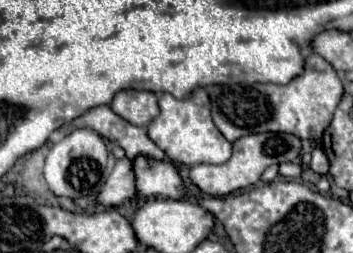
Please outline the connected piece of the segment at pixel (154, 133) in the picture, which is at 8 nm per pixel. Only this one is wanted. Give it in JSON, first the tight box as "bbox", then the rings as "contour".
{"bbox":[146,87,232,165],"contour":[[[200,87],[194,89],[190,97],[176,99],[170,93],[162,93],[158,97],[160,113],[154,117],[146,129],[148,137],[166,153],[172,163],[180,165],[198,165],[198,163],[224,163],[232,155],[232,143],[226,141],[220,131],[214,127],[210,117],[210,99],[208,93]]]}

